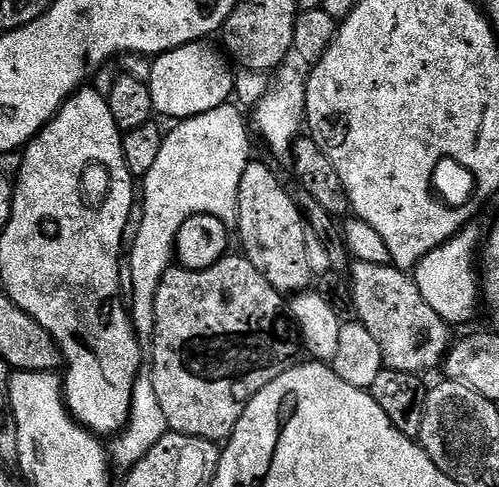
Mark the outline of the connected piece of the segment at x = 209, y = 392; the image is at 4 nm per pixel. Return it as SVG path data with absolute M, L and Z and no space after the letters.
M234 253L203 270L171 265L164 272L154 297L156 328L152 339L152 377L166 425L175 434L200 436L217 443L229 439L252 396L290 369L300 354L298 328L290 317L287 299L256 272L245 256Z

